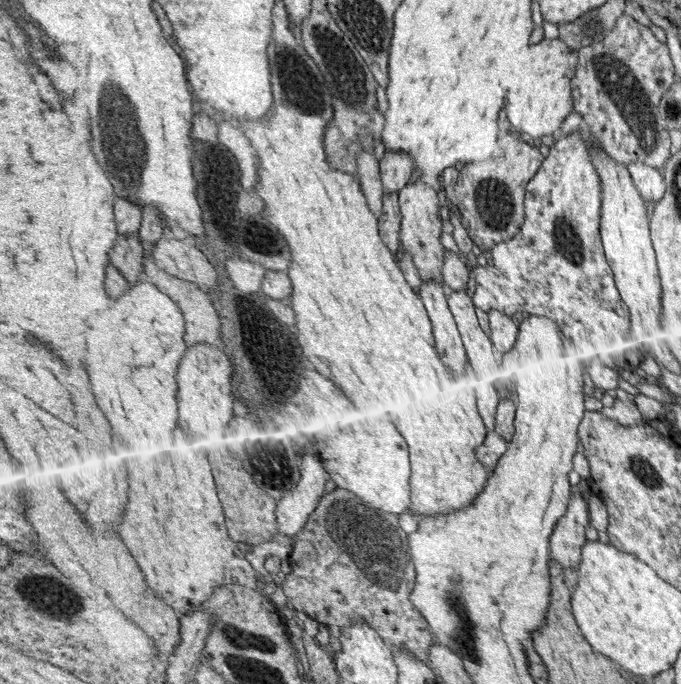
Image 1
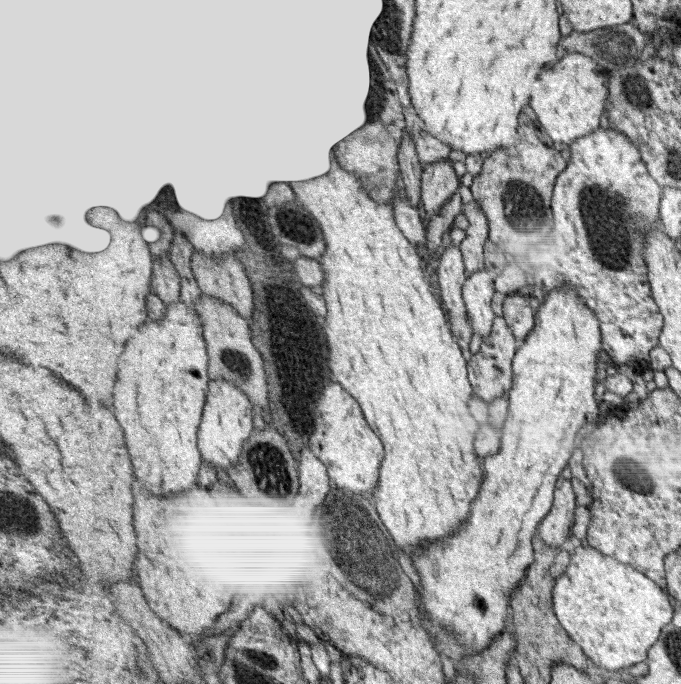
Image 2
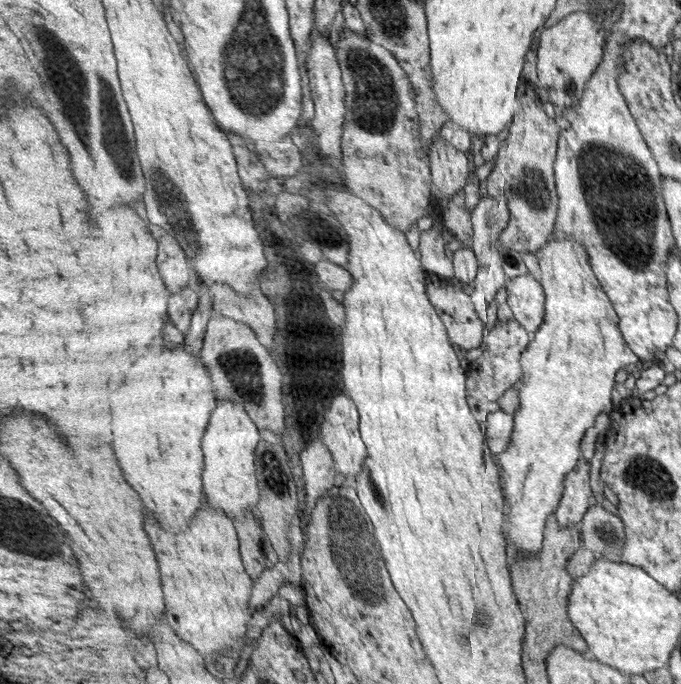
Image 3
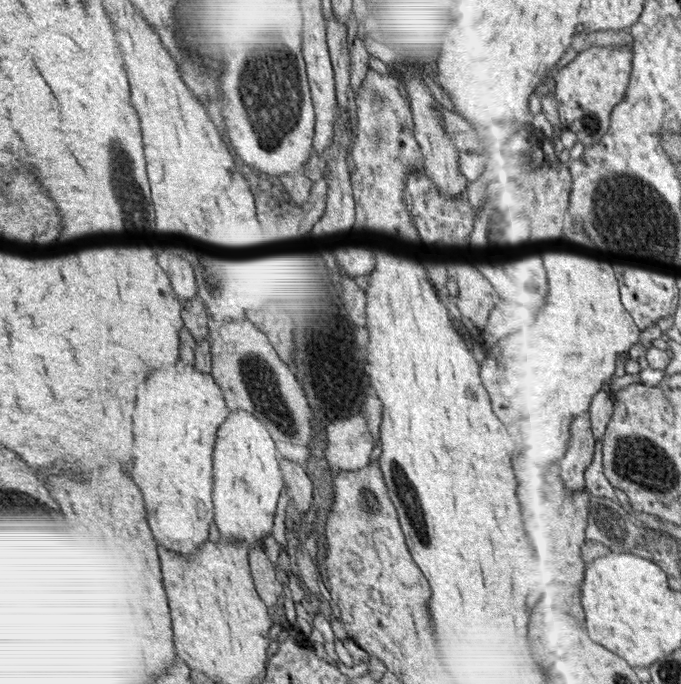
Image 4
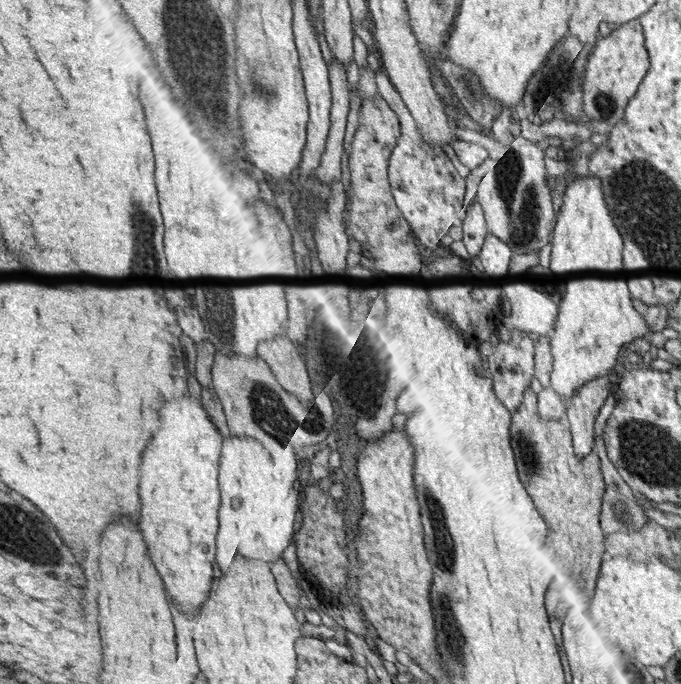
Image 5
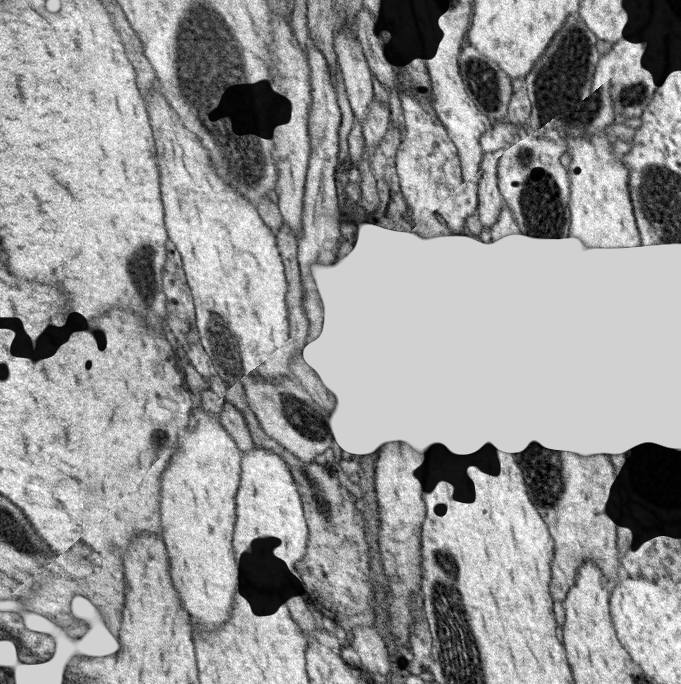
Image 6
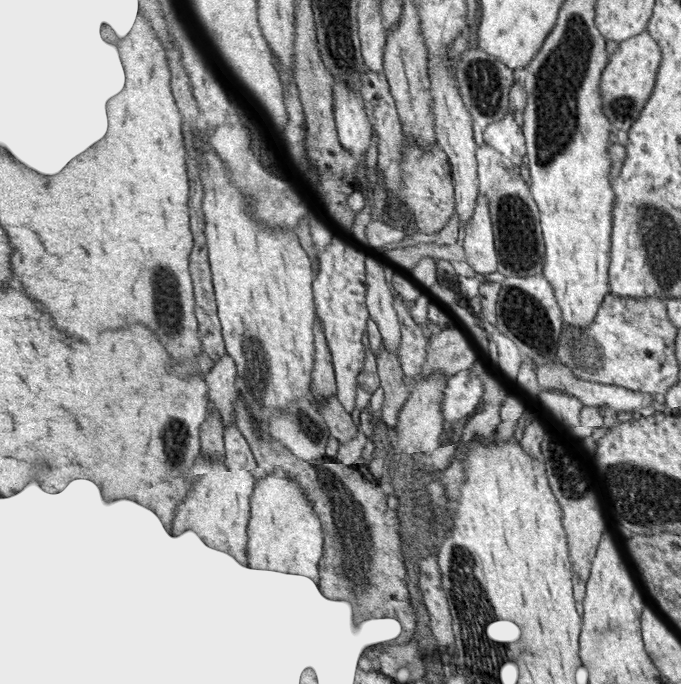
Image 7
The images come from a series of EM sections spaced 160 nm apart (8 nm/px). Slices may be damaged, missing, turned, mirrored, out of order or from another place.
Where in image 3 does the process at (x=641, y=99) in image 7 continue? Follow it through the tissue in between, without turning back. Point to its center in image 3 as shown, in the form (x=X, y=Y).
(x=566, y=57)

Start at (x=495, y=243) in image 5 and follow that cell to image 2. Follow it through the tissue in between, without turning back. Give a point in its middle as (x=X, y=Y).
(x=480, y=291)

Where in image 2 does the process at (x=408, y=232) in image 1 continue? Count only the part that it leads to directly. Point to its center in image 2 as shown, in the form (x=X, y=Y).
(x=440, y=182)

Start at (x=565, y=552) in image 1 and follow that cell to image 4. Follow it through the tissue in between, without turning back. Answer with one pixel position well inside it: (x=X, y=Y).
(x=580, y=455)

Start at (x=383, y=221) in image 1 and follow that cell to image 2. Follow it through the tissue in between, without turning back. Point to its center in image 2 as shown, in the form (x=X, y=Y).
(x=411, y=164)

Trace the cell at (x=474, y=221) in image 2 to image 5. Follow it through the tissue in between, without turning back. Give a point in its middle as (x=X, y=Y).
(x=513, y=187)

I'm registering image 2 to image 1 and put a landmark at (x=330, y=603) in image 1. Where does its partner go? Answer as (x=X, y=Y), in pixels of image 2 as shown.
(x=324, y=619)

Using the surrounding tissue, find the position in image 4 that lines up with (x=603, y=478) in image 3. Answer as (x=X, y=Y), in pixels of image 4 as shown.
(x=593, y=463)

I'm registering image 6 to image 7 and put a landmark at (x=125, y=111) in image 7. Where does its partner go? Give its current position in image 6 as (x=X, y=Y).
(x=104, y=133)

